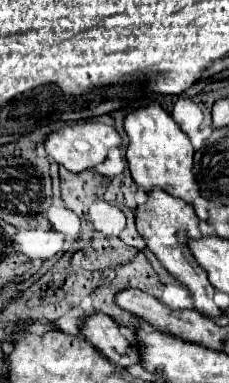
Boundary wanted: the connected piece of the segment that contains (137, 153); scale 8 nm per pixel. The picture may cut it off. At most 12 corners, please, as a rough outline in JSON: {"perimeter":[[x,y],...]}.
{"perimeter":[[157,102],[125,118],[145,194],[201,196],[187,134]]}

